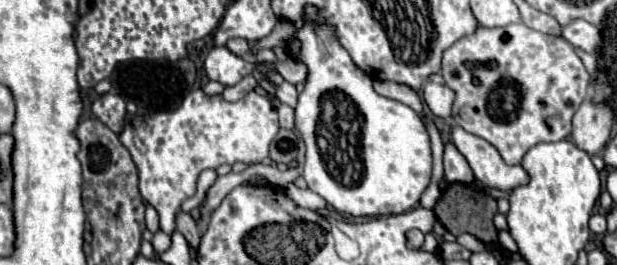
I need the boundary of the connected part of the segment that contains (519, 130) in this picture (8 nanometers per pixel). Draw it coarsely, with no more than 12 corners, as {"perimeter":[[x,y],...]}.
{"perimeter":[[480,27],[444,51],[452,121],[518,165],[566,139],[590,75],[562,37]]}

